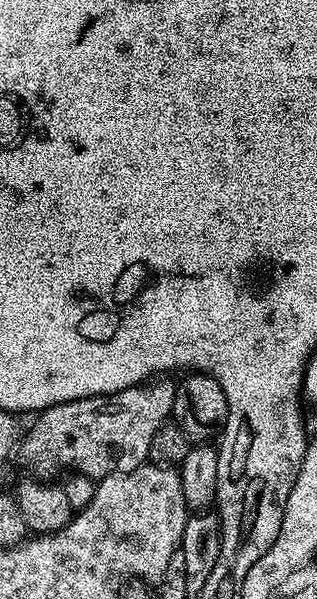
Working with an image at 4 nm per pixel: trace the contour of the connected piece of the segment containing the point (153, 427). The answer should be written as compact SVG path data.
M156 377L138 387L131 387L113 395L95 395L89 399L66 401L62 405L54 405L50 409L39 412L32 423L32 432L21 438L18 443L18 455L29 467L31 474L41 481L51 480L52 475L59 471L63 473L75 472L94 480L105 479L107 475L121 475L130 473L134 469L145 466L148 459L150 441L154 441L154 433L164 423L169 422L176 383L168 377Z

